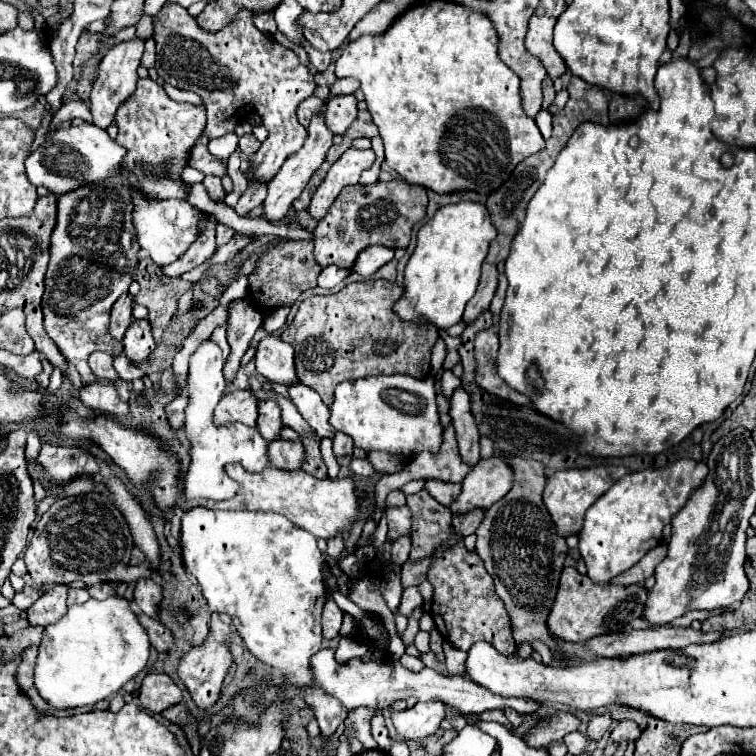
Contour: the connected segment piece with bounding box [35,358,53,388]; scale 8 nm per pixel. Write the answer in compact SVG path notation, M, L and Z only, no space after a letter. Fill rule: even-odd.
M41 358L41 362L43 362L43 372L35 378L35 382L37 382L37 388L47 388L47 384L49 384L49 376L51 376L53 366L49 364L49 360L47 360L47 358Z

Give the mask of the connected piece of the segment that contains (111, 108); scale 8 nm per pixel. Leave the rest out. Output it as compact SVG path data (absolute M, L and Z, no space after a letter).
M135 38L131 42L121 42L117 46L109 48L107 56L103 58L103 62L99 66L99 74L97 74L97 80L93 84L91 98L89 98L89 110L91 110L91 116L93 116L91 124L95 124L99 128L107 128L113 122L113 116L115 116L115 110L119 108L119 104L125 102L133 94L135 84L139 80L137 68L139 68L139 62L141 62L143 46L145 46L145 42Z

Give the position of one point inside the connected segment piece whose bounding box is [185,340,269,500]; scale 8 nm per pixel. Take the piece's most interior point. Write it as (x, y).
(212, 447)

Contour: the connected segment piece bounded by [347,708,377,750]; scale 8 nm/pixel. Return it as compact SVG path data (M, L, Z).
M357 708L357 710L349 712L349 720L347 720L347 724L357 724L359 740L363 742L363 746L367 750L371 750L371 748L377 746L375 740L371 738L371 734L369 734L369 722L371 722L371 718L375 714L377 714L377 708Z

